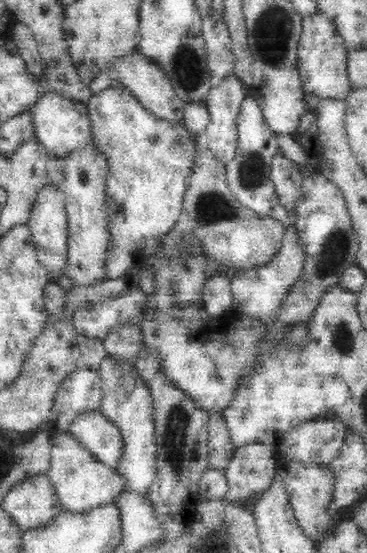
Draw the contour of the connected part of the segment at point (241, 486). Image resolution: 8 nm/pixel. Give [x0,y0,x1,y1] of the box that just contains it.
[222,444,279,503]

